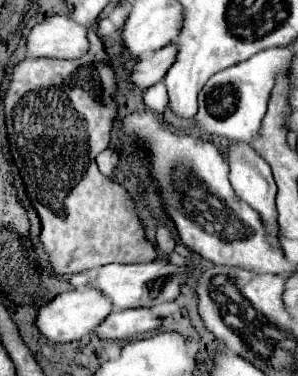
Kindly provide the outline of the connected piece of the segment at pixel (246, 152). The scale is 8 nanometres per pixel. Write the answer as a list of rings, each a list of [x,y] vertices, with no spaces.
[[[233,142],[227,146],[227,162],[231,168],[229,180],[231,180],[237,196],[241,200],[245,200],[251,208],[257,208],[257,212],[261,212],[261,216],[265,216],[265,224],[269,224],[269,228],[273,228],[277,232],[277,228],[279,228],[277,226],[277,208],[275,208],[277,184],[273,180],[271,166],[265,162],[265,158],[261,154],[253,152],[253,148],[245,142]]]

